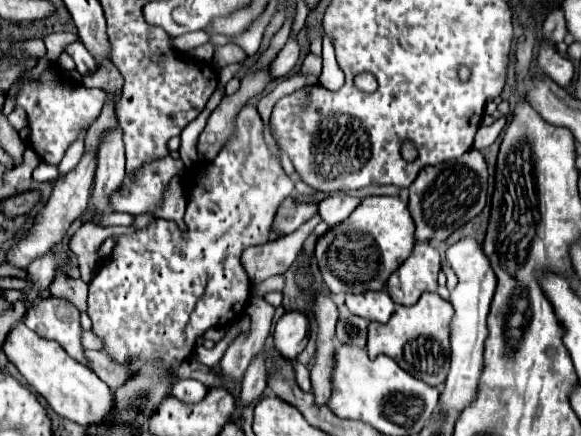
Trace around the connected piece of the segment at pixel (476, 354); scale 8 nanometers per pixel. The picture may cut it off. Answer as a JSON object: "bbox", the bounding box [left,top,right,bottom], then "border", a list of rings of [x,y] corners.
{"bbox":[439,237,495,413],"border":[[[467,237],[457,241],[447,249],[447,261],[459,277],[457,287],[451,291],[451,305],[455,307],[455,317],[451,321],[451,371],[445,381],[445,389],[439,403],[439,413],[461,413],[477,395],[477,381],[483,369],[483,343],[487,337],[487,313],[491,297],[495,293],[495,273],[483,253],[483,247]]]}

